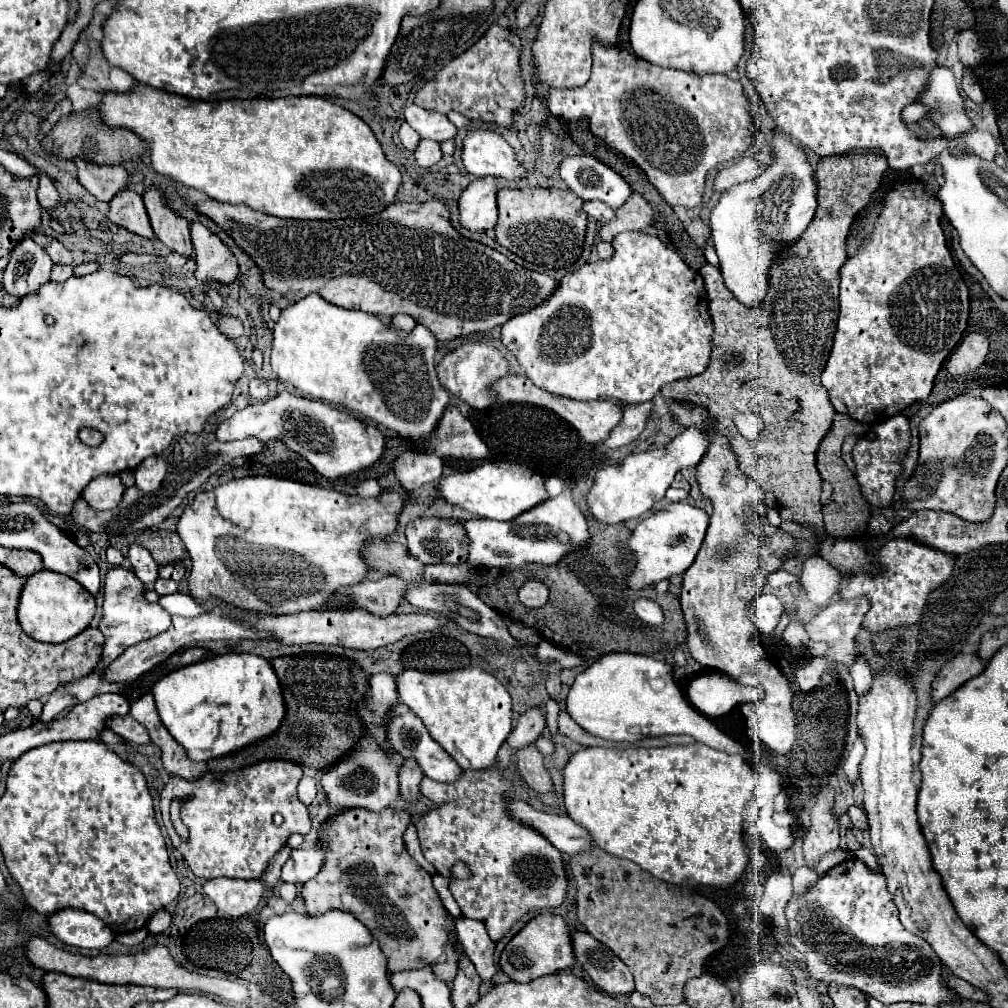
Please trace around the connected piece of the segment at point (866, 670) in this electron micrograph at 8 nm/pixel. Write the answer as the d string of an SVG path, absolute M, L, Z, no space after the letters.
M860 657L860 659L858 659L858 663L854 665L852 679L854 679L854 689L856 689L856 695L858 695L858 697L864 697L864 695L870 691L872 673L870 673L870 667L866 665L866 661L864 661L862 657Z

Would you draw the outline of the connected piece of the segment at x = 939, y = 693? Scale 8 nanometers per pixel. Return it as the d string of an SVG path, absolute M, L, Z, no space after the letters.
M956 655L948 661L932 683L932 701L942 701L962 687L968 679L978 677L984 671L984 663L978 655Z

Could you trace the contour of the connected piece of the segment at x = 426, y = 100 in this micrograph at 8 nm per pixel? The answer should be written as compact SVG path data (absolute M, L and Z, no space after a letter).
M496 23L460 57L454 57L434 79L430 79L418 93L416 105L424 109L434 109L440 113L458 111L468 119L480 119L486 123L496 123L500 127L508 127L512 121L512 113L524 101L524 87L520 79L520 39L508 31L498 27Z

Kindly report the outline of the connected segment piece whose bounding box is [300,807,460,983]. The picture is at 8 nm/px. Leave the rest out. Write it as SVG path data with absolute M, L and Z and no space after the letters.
M392 807L382 809L380 813L372 813L370 809L344 809L344 813L336 813L332 821L324 821L318 827L318 841L324 845L324 865L314 879L302 885L300 895L304 899L306 915L310 917L320 917L328 909L340 909L364 923L386 955L388 975L406 969L432 967L440 981L450 983L452 977L456 977L456 957L460 957L452 941L448 941L448 929L456 931L454 919L434 891L432 877L406 851L404 831L410 827L410 821L412 815L408 811Z

